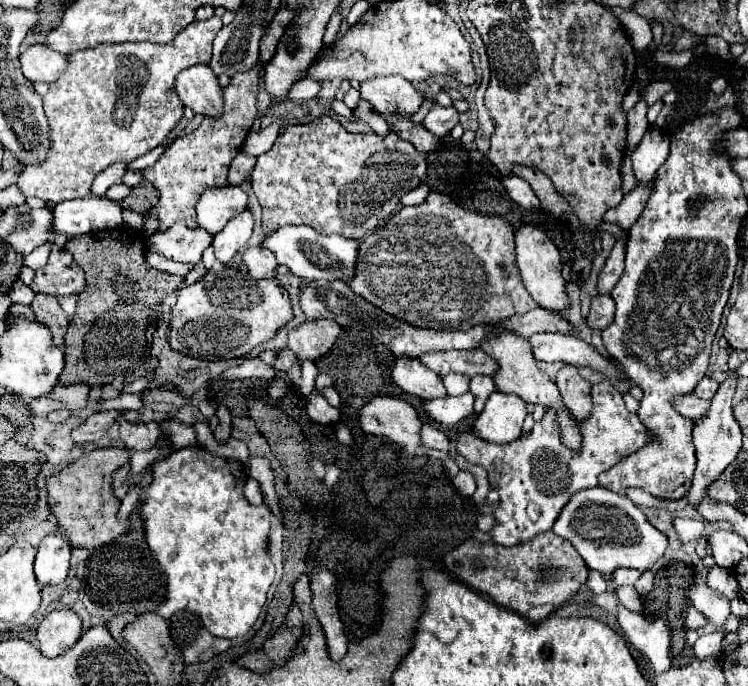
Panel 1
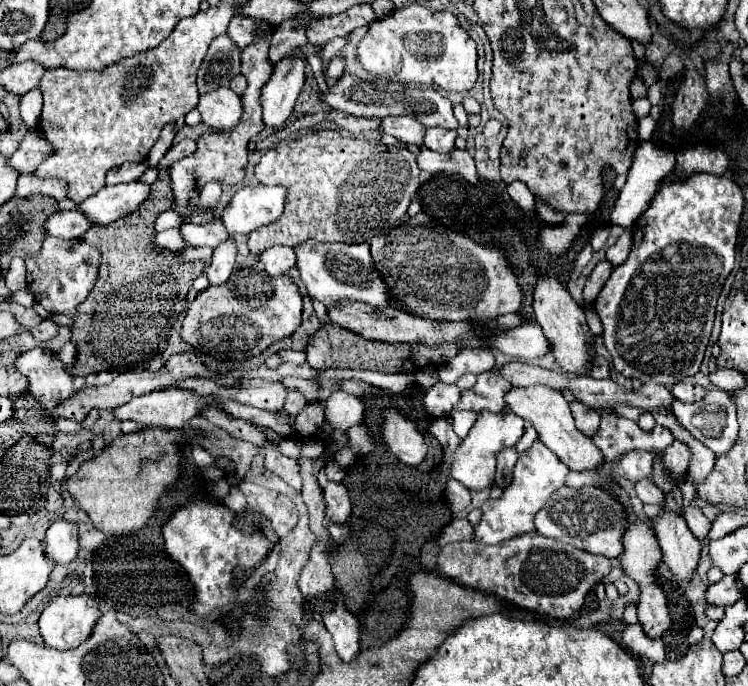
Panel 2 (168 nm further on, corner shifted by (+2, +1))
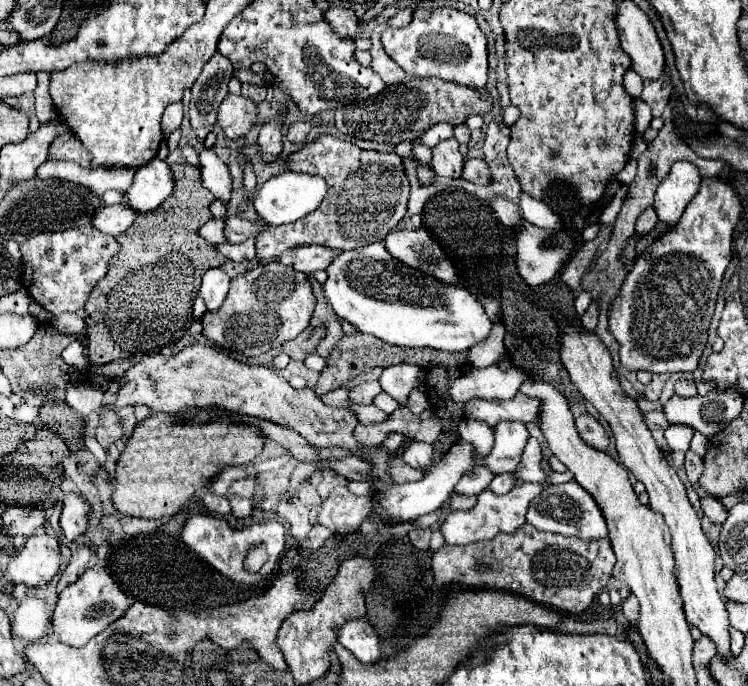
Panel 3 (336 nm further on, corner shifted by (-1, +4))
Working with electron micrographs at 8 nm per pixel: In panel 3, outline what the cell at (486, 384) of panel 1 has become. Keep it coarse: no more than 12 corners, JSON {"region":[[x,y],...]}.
{"region":[[474,418],[460,422],[464,442],[474,444],[474,454],[488,456],[494,446],[494,432]]}

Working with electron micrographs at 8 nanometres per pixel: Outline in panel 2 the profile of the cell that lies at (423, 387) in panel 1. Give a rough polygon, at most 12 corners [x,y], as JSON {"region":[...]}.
{"region":[[437,381],[425,395],[425,409],[449,415],[459,403],[457,385]]}

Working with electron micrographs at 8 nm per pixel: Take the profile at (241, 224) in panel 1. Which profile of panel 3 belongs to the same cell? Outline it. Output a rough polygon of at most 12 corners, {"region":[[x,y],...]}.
{"region":[[222,268],[204,274],[200,296],[208,312],[222,306],[230,278]]}

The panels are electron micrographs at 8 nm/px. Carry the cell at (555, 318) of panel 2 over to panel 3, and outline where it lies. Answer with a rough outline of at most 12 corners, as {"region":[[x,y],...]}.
{"region":[[566,328],[562,364],[672,532],[688,624],[728,660],[714,548],[606,346]]}

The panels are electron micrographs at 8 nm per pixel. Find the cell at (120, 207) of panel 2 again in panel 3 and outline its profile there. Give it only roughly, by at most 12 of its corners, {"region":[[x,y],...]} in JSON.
{"region":[[154,158],[126,190],[132,208],[156,210],[174,190],[170,166]]}

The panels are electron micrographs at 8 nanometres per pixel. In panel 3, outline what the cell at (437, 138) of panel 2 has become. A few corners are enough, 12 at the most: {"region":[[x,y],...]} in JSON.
{"region":[[450,138],[432,150],[438,176],[460,178],[464,156],[458,140]]}

